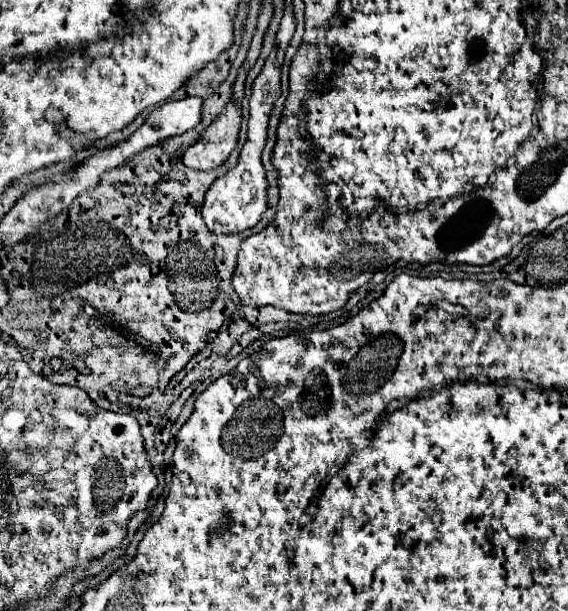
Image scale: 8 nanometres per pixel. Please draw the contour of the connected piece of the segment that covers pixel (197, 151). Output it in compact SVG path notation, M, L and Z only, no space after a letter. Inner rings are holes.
M251 43L251 47L255 47L255 49L249 51L249 57L247 57L245 63L241 65L241 71L237 73L237 79L235 79L235 83L233 83L233 99L227 103L225 113L221 113L221 115L201 133L201 137L195 141L195 145L191 145L191 147L183 153L183 163L185 163L187 167L197 169L197 171L217 169L219 165L223 165L223 163L227 161L229 153L235 149L235 145L237 145L237 135L239 135L239 125L241 125L241 107L239 107L239 103L241 103L241 99L243 99L243 83L245 83L249 65L251 65L251 61L253 61L253 59L251 59L251 53L255 55L255 53L257 53L257 47L261 47L261 45L259 45L259 43Z

